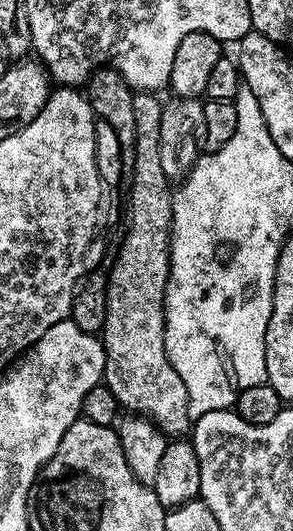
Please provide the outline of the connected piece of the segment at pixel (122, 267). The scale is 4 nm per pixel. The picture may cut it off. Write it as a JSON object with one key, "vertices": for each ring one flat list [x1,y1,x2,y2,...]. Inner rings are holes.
{"vertices":[[142,91,133,94,134,101,134,165,130,172,132,180,128,183,128,228,124,231,124,240,120,243,120,248,116,251,116,260,112,263,112,268,107,268,108,288,104,296,106,297,106,317,104,318,104,330,102,332,102,342,104,344,104,377,103,386,118,397,121,408,125,412,133,415,140,415,148,419,152,424,168,436,169,440,179,439,187,436,191,432,194,417,188,411,190,405,190,393,186,393,186,384,182,382,182,377,178,377,178,369,170,365,170,357,166,353,166,333,164,332,164,302,166,301,166,289,168,288,168,278,170,277,170,249,172,248,172,196,174,194,173,184,166,177,166,172,162,169,160,159,159,139,162,130,162,109,164,103,156,100,157,96,151,91]]}

